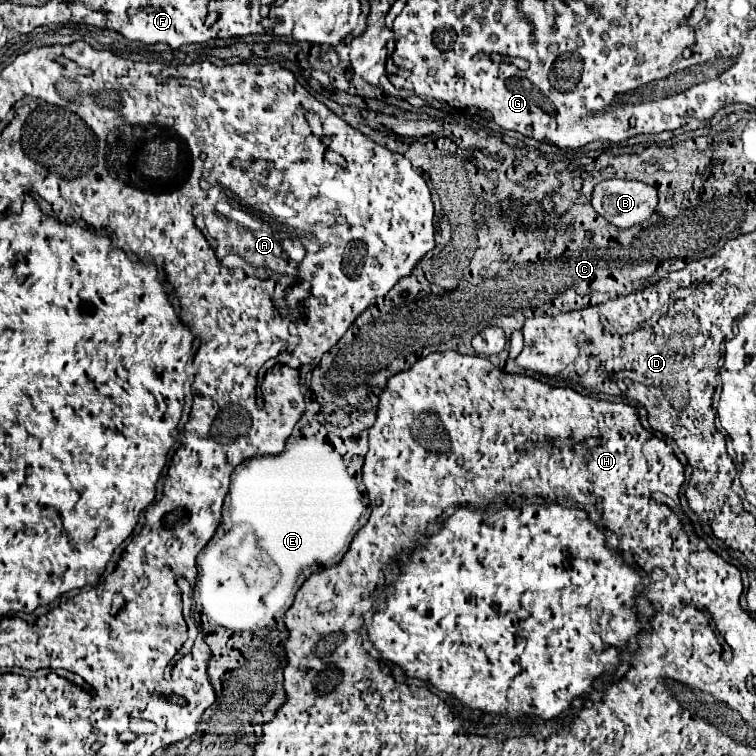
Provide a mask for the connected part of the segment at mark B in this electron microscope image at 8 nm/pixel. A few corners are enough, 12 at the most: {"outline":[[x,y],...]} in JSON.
{"outline":[[603,180],[593,208],[617,228],[647,220],[657,190]]}

